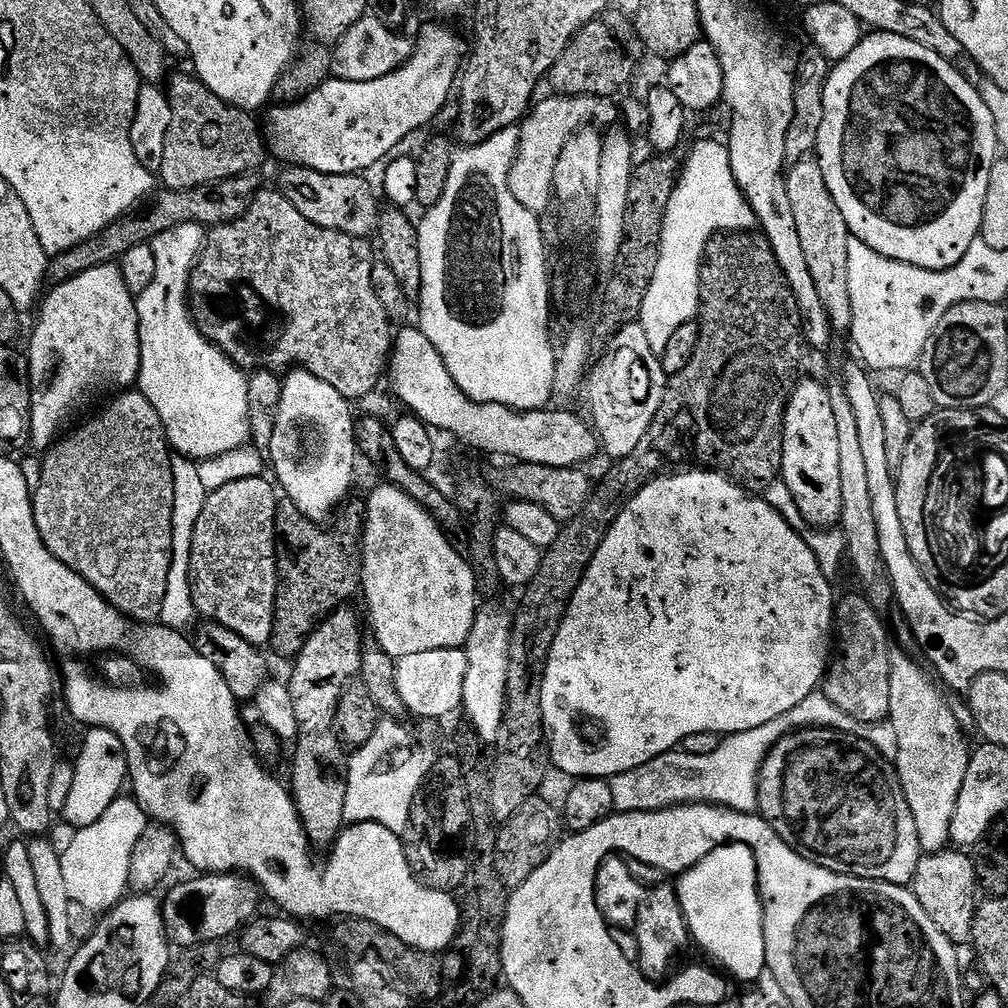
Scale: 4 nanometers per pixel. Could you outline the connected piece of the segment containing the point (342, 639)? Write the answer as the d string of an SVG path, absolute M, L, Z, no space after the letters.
M340 606L332 617L321 619L315 625L314 631L305 639L303 648L300 649L295 657L296 669L292 672L292 680L300 684L305 680L306 683L325 684L328 688L340 687L340 690L347 689L360 676L360 661L366 651L365 645L360 645L360 624L356 621L354 613L348 606Z

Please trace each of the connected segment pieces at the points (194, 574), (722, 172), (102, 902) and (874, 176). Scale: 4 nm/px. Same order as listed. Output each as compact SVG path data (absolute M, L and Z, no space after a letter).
M263 475L244 478L242 481L230 482L229 485L222 486L217 492L209 492L208 501L204 503L204 509L194 530L190 566L188 567L188 579L192 582L192 603L195 611L201 612L205 621L220 623L227 630L232 630L235 634L241 635L246 642L257 646L264 646L267 640L273 639L276 626L276 601L282 587L282 572L276 569L276 492L278 496L278 488L271 479L268 479L269 481L266 479Z
M704 140L693 146L682 167L679 169L676 186L667 203L663 216L663 228L660 234L660 253L654 266L652 281L646 290L646 296L640 304L638 327L646 334L650 350L663 357L660 348L666 350L664 340L670 342L674 334L684 324L693 323L699 313L700 289L695 287L693 276L693 252L706 240L706 234L720 224L728 224L732 214L724 202L725 186L732 186L729 152L725 143Z
M117 798L98 822L79 829L68 849L63 849L60 858L62 874L66 877L68 898L77 909L107 914L125 899L129 891L132 855L150 821L135 798L124 799Z
M873 31L868 35L861 39L860 45L849 56L845 56L829 71L828 80L824 84L824 113L814 141L814 156L820 159L821 174L819 175L822 177L823 187L830 190L849 233L866 246L870 246L870 250L891 260L913 264L931 272L953 268L964 257L966 250L970 250L970 246L980 234L986 190L990 182L990 165L994 160L992 115L982 102L977 85L971 84L962 73L955 72L946 61L931 52L926 45L920 44L924 42L911 35L895 36L889 32Z

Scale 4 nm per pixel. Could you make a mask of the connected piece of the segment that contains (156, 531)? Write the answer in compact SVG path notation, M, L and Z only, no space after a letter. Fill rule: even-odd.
M124 390L116 398L117 400L109 408L102 409L89 424L82 425L77 432L69 431L63 439L43 453L44 465L40 468L40 481L37 484L35 481L32 498L34 522L38 526L40 540L50 550L50 554L54 554L54 558L58 558L58 562L70 566L82 578L86 578L86 582L90 582L90 586L94 586L94 590L98 590L98 594L105 596L109 604L113 604L118 611L124 613L133 622L156 622L161 619L160 611L166 598L166 586L172 565L172 547L174 546L174 534L172 533L174 530L172 458L174 452L169 445L162 418L158 418L158 410L154 410L154 406L146 399L143 392Z

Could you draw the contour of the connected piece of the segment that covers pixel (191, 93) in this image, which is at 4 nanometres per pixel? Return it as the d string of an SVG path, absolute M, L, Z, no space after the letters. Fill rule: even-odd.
M195 75L176 76L170 80L166 95L172 119L162 140L164 157L158 173L165 189L177 192L201 188L236 176L247 176L263 166L264 134L251 111L227 104Z

